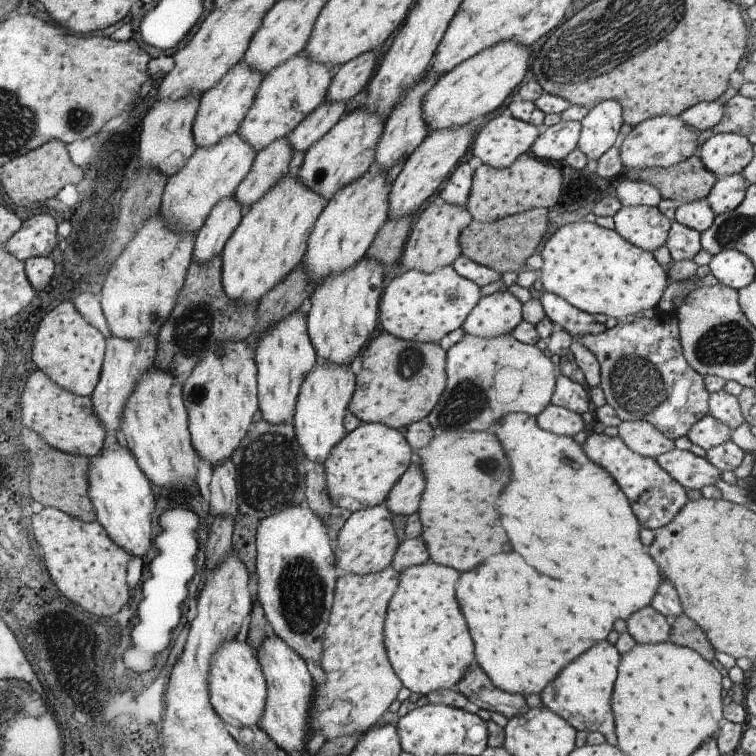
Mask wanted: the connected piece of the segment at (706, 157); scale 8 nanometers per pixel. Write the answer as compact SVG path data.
M736 133L712 135L698 148L704 166L717 178L741 173L753 157L748 138Z

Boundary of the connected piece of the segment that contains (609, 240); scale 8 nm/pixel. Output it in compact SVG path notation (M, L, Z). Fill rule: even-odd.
M582 219L558 228L544 244L540 255L543 260L543 266L540 269L541 276L539 277L543 286L542 290L556 294L578 310L592 315L606 314L606 316L614 316L620 321L641 316L644 310L656 308L669 284L667 267L656 261L653 252L630 244L616 232L616 229L606 229L597 223Z

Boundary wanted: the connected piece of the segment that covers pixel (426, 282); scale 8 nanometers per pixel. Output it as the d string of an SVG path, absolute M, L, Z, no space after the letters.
M452 265L430 274L409 270L388 284L380 302L380 324L387 333L405 341L440 342L446 334L463 326L479 301L478 285L460 275Z

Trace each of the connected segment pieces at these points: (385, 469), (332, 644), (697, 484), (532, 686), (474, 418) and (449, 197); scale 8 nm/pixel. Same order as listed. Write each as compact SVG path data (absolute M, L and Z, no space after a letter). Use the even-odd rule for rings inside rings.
M361 423L347 432L326 458L326 490L333 506L341 506L352 513L382 505L398 484L398 478L410 466L410 446L398 429L380 423Z
M390 566L380 572L365 575L341 575L339 582L336 582L335 606L331 609L327 630L324 630L323 652L319 663L326 674L326 681L317 684L320 688L316 690L314 708L311 709L312 730L317 735L325 736L328 742L341 736L356 738L366 733L386 713L402 688L402 682L388 660L384 644L388 604L398 588L399 579L399 571Z
M682 449L665 452L655 460L687 490L702 490L705 486L715 485L723 473L706 457Z
M506 552L506 554L498 554L498 556L490 556L488 562L484 562L484 566L480 566L480 570L470 570L470 572L464 572L458 576L458 592L455 589L455 596L460 610L466 619L470 636L474 641L475 646L475 664L478 664L483 670L491 677L493 683L504 690L504 692L510 692L510 694L521 694L527 697L530 694L542 693L542 690L548 686L548 682L552 682L558 672L568 666L575 658L578 658L582 652L586 652L588 648L592 648L594 644L598 644L600 640L600 629L594 626L594 621L591 620L589 615L581 616L580 613L576 614L576 606L572 606L572 595L576 596L578 592L572 590L572 586L564 584L562 580L554 580L554 578L548 578L548 576L542 576L538 574L532 566L528 566L520 554L516 552Z
M466 333L464 338L448 349L447 389L440 397L439 404L427 416L426 422L437 431L466 430L491 431L504 414L526 413L537 417L551 403L558 365L547 351L536 345L521 343L511 334L492 338L480 338Z
M467 162L460 164L444 183L439 200L456 206L466 206L471 192L472 178L475 178L472 166Z

